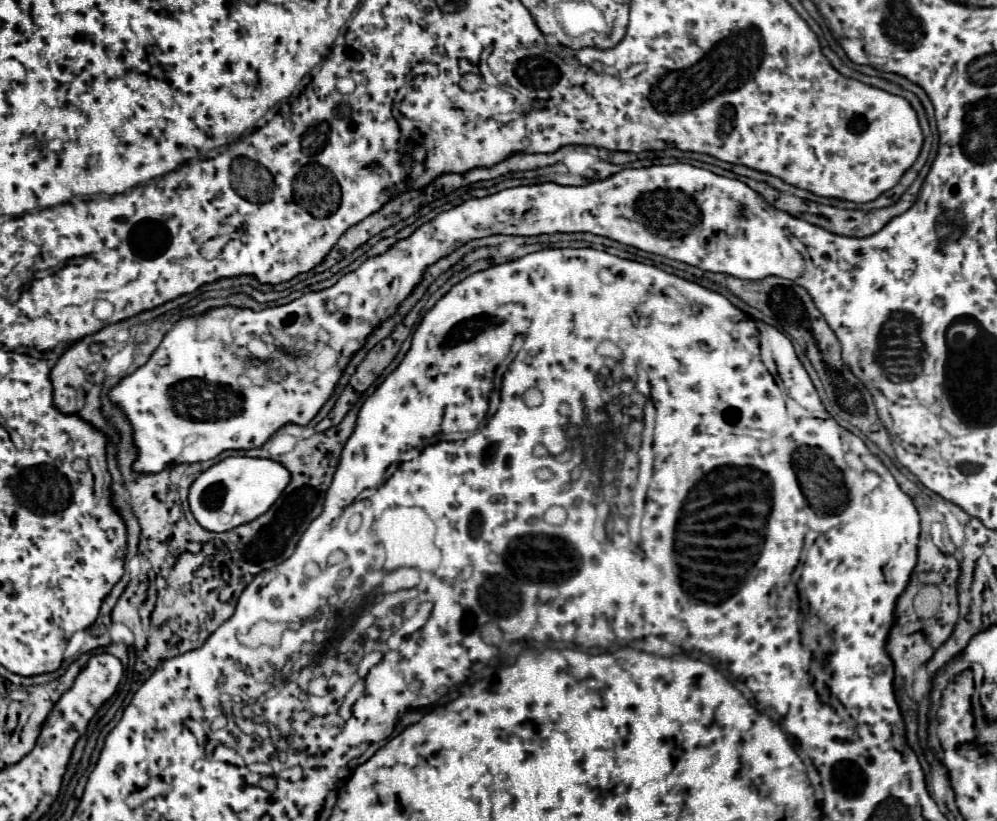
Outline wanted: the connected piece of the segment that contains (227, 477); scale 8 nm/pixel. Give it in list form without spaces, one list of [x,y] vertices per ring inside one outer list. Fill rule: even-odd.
[[[227,457],[203,471],[189,489],[189,507],[201,527],[207,531],[229,531],[263,515],[283,493],[291,473],[273,459]]]

